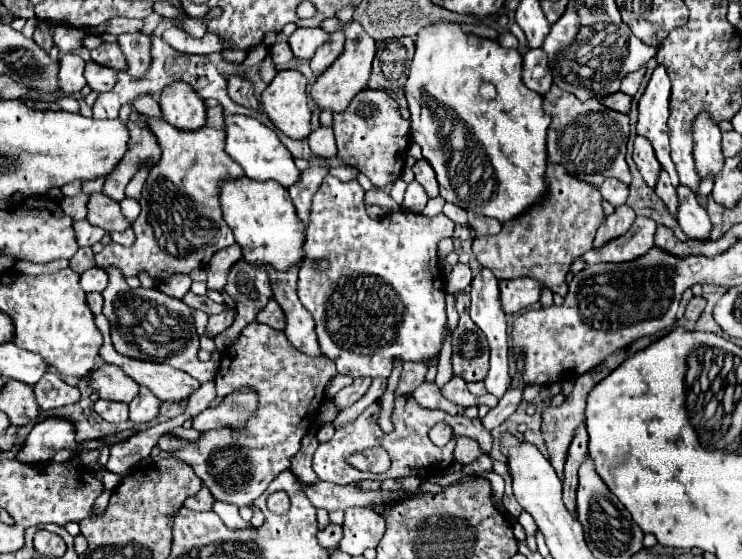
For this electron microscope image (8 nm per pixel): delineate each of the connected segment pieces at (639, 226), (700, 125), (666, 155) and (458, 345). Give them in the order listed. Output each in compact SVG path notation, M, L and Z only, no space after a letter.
M636 217L632 229L626 235L606 243L602 249L588 251L582 259L586 261L586 265L634 261L654 247L654 233L656 233L656 223L652 219Z
M702 111L694 125L694 159L696 159L696 169L700 177L706 177L708 173L716 175L722 169L724 157L720 149L720 129L712 121L710 113Z
M658 65L650 77L644 95L640 97L638 103L640 117L636 131L638 135L646 137L652 143L656 159L660 161L662 169L670 175L672 185L678 187L678 173L670 159L670 145L668 145L668 127L666 127L666 121L670 117L668 103L670 103L670 79L666 75L666 69Z
M466 293L456 295L456 309L460 313L460 323L452 337L452 367L454 375L462 377L466 383L470 381L484 381L488 373L488 357L490 347L486 345L486 337L482 337L482 331L472 323L468 315L468 303Z

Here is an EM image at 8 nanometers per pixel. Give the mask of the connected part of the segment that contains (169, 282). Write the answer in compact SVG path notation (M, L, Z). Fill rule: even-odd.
M177 274L159 283L158 289L172 297L184 297L190 291L192 279L189 275Z

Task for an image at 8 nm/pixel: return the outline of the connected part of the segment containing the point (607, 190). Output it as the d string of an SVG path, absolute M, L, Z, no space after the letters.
M606 179L606 181L600 185L600 193L602 193L602 197L604 197L608 203L612 203L614 207L624 205L626 199L628 199L628 187L626 187L622 181L618 181L618 179Z

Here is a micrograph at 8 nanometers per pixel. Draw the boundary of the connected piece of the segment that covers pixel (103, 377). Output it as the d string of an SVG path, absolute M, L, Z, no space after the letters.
M108 363L90 373L90 387L98 391L102 399L120 403L130 403L140 391L138 383L134 383L122 369Z

